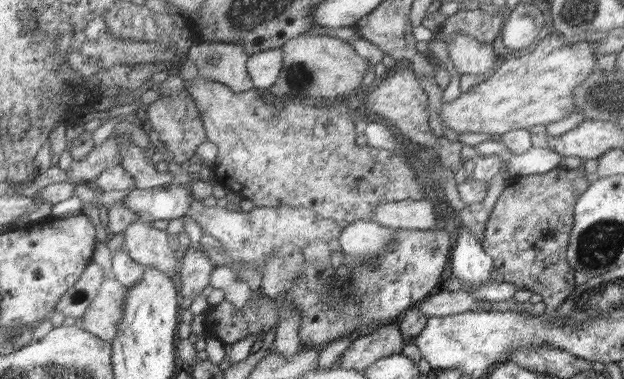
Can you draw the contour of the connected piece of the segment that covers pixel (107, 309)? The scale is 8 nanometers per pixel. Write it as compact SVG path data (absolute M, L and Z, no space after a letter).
M113 277L104 278L98 294L82 315L82 327L110 344L121 331L128 289Z

